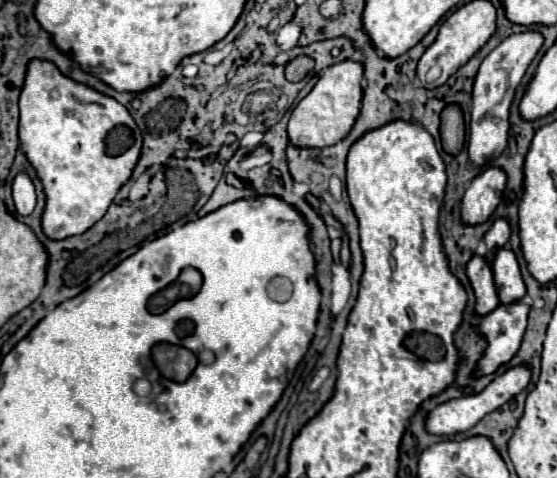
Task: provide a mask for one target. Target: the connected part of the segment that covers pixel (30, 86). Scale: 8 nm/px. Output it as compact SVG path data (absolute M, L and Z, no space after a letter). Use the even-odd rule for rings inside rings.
M33 58L27 64L19 108L19 140L47 196L43 232L55 240L83 234L105 216L115 194L131 178L141 158L143 134L137 122L121 102L63 76L53 62L41 58ZM115 126L129 130L131 146L123 154L109 156L105 146Z

